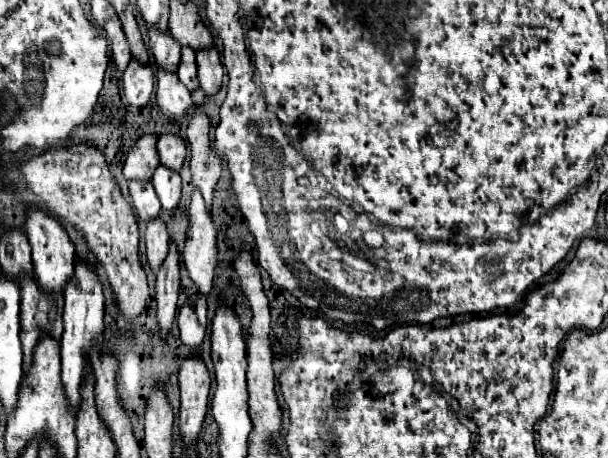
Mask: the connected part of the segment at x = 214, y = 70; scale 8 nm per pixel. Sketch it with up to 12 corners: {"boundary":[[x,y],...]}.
{"boundary":[[216,46],[196,52],[200,88],[220,90],[224,68]]}

